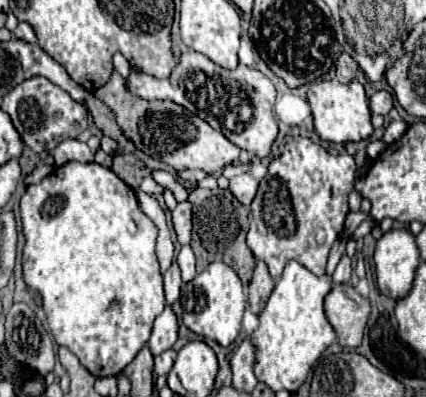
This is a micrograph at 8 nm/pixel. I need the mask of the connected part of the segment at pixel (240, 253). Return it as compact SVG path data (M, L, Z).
M195 189L189 197L193 203L193 239L191 247L197 255L197 273L205 269L211 261L217 261L217 253L221 253L221 261L233 267L239 279L247 285L249 283L249 247L245 243L247 235L247 207L239 205L231 191L223 189Z

